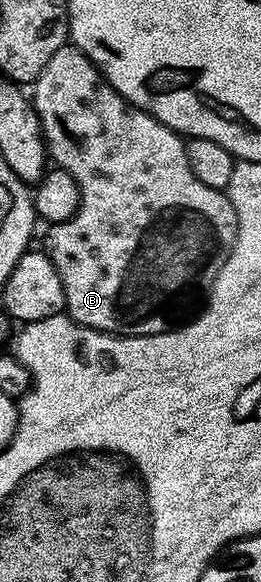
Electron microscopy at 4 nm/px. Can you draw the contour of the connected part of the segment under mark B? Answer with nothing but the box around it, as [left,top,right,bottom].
[30,44,236,336]

